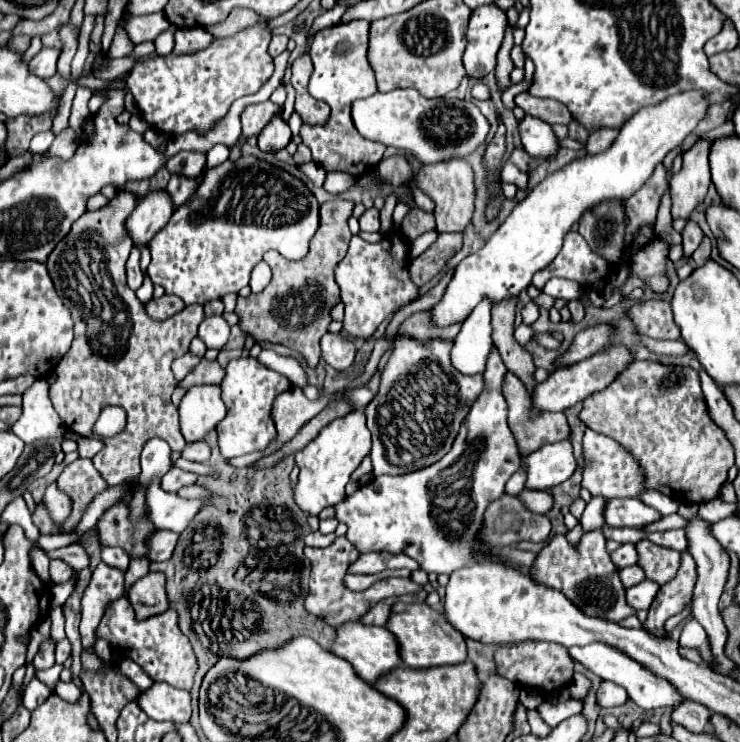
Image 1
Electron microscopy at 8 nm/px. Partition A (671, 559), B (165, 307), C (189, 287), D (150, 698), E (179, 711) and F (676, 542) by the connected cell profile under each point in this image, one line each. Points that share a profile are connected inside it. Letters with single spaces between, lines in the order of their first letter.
A
B
C
D E
F

